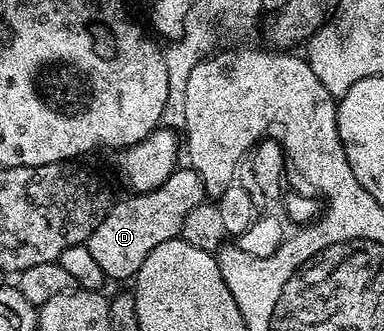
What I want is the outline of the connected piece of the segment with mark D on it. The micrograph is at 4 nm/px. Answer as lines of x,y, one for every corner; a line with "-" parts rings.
184,165
172,172
158,189
129,194
129,199
113,202
108,215
92,231
86,241
94,261
102,265
105,276
112,279
131,280
138,273
142,261
158,245
180,235
186,213
205,202
204,182
191,166

